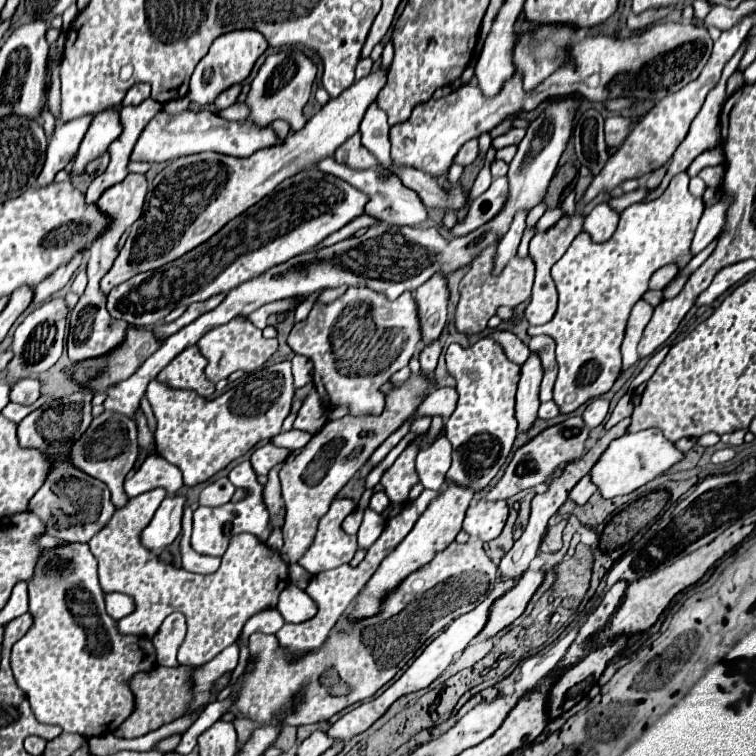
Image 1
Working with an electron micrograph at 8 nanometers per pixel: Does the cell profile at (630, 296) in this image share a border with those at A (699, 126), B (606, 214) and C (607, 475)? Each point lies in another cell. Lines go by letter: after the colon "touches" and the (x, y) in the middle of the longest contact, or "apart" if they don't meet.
A: touches (665, 188)
B: touches (603, 240)
C: apart

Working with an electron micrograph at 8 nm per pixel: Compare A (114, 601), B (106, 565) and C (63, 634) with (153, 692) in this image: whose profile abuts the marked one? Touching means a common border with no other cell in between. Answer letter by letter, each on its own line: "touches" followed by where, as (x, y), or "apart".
A: apart
B: touches (187, 665)
C: touches (132, 694)

